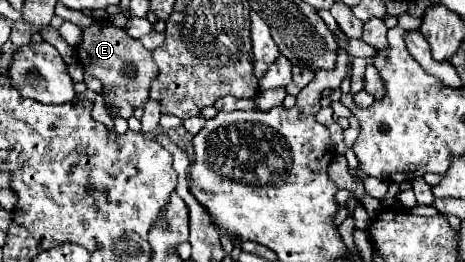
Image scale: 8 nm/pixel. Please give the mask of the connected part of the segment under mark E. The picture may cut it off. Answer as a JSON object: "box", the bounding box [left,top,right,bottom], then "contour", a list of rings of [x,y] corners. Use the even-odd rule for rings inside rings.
{"box":[77,20,157,118],"contour":[[[97,20],[89,28],[83,30],[83,42],[77,48],[79,62],[83,68],[97,76],[103,84],[103,100],[109,116],[119,116],[119,118],[131,118],[133,110],[143,106],[149,96],[149,86],[157,78],[157,64],[147,48],[131,36],[123,28],[115,28],[109,20]],[[125,64],[135,64],[137,76],[127,78],[123,76],[123,66]]]}

